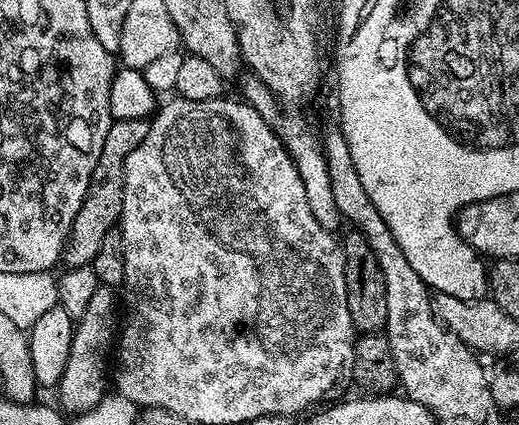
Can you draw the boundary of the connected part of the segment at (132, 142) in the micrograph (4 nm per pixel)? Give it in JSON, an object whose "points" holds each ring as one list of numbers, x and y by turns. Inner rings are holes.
{"points":[[116,118,112,121,109,132,105,136,105,144,101,148,101,156,97,160,97,168,93,168,91,186,87,190,85,200,73,220,71,233,68,235,61,255,64,267,90,266,93,256,97,256,97,248,101,248,101,240,105,232,116,229,123,211,125,196,125,159,145,136,149,136,150,121,146,118,125,120]]}

